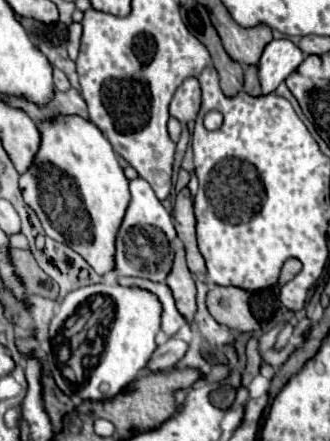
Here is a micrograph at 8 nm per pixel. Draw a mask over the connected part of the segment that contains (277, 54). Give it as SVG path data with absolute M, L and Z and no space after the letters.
M272 39L260 57L258 75L262 93L272 93L296 67L302 63L304 53L290 39Z

